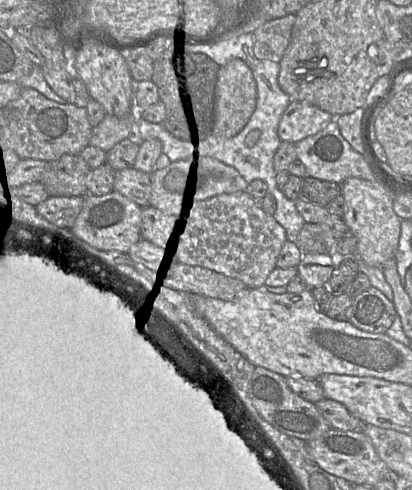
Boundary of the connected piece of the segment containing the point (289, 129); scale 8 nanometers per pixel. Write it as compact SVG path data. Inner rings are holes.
M291 100L281 117L278 136L281 141L298 143L318 133L333 119L334 116L315 105Z

